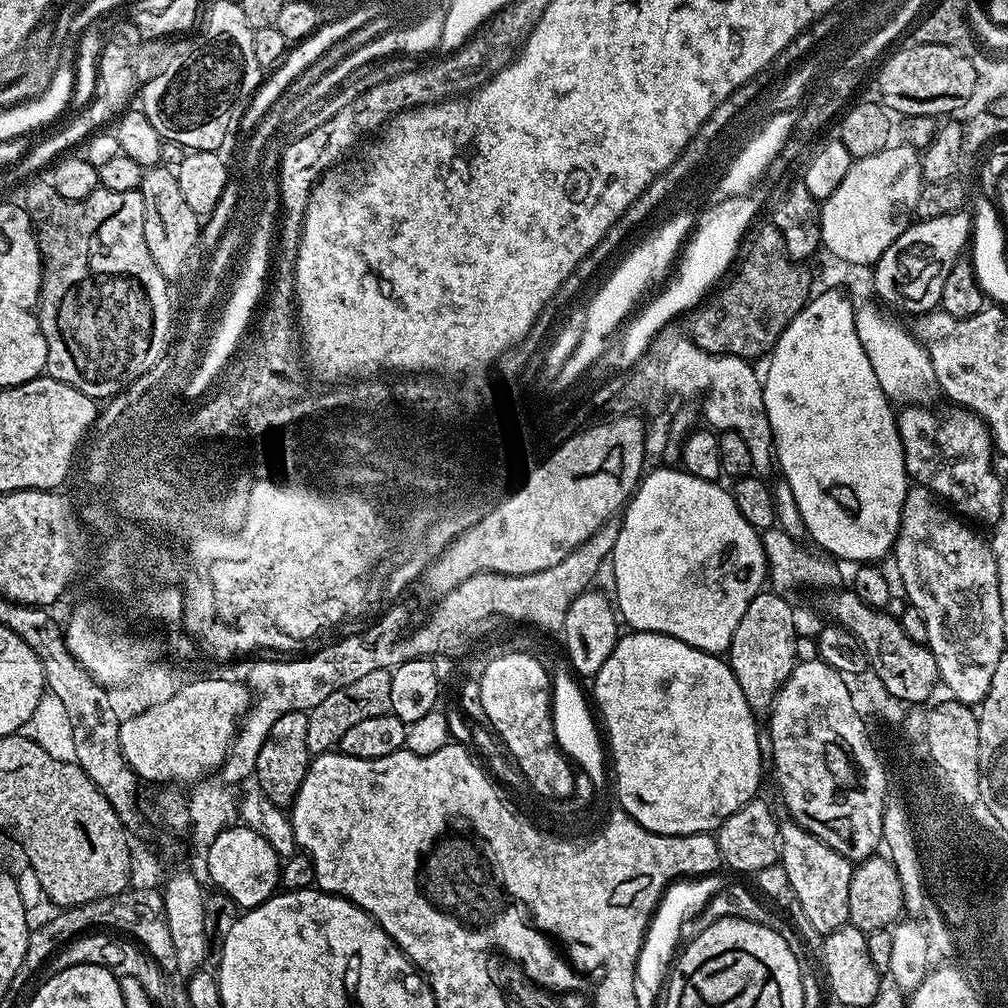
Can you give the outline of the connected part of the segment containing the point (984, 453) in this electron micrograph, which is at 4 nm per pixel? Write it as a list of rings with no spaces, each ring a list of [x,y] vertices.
[[[904,406],[899,409],[896,429],[900,432],[900,441],[904,451],[904,471],[919,487],[928,488],[940,498],[948,496],[947,503],[961,517],[969,521],[977,520],[977,522],[972,521],[977,525],[995,526],[1002,514],[1002,494],[1006,488],[1005,485],[1000,485],[1003,484],[1002,477],[998,475],[994,467],[994,445],[992,436],[988,433],[988,427],[976,413],[966,408],[948,406],[945,412],[931,412],[926,407],[928,406]]]

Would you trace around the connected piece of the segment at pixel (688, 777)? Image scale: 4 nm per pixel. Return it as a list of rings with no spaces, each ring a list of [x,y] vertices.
[[[629,631],[627,635],[621,635],[617,639],[610,658],[602,662],[602,670],[598,670],[594,678],[594,684],[596,684],[594,704],[596,708],[600,707],[600,712],[604,715],[603,727],[608,727],[606,744],[610,749],[611,771],[613,773],[616,771],[616,796],[620,799],[619,807],[633,816],[643,828],[658,834],[689,836],[699,832],[715,833],[720,825],[726,822],[726,818],[730,818],[730,814],[749,804],[759,793],[756,792],[760,788],[760,736],[756,733],[757,717],[746,702],[746,696],[742,694],[742,686],[738,686],[732,673],[732,667],[719,655],[703,652],[678,638],[670,638],[661,632]]]

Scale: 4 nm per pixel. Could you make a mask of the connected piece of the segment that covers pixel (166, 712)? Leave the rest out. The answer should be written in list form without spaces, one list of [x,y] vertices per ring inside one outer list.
[[[189,679],[174,698],[120,722],[120,745],[126,762],[141,781],[153,780],[156,786],[192,786],[211,777],[228,757],[228,748],[250,703],[247,683],[236,680]]]

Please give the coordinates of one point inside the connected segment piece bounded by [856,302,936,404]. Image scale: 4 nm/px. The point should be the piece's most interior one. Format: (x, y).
(899, 360)

